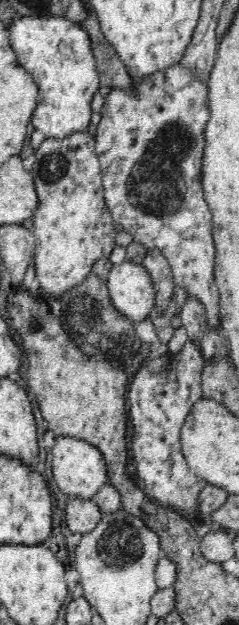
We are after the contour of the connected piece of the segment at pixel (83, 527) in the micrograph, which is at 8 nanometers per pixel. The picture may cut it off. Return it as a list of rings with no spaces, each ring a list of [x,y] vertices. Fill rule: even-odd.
[[[71,498],[65,505],[65,519],[71,533],[85,535],[93,531],[103,517],[100,508],[91,499]]]

